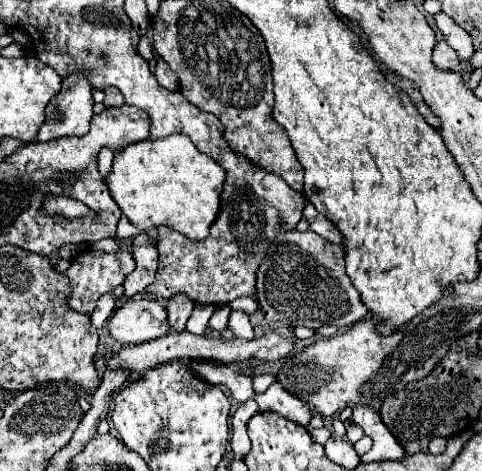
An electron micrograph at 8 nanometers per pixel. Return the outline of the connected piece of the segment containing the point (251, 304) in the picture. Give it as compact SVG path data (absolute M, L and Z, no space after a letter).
M238 297L238 299L234 299L234 301L230 303L230 307L232 307L232 309L242 309L242 311L246 311L248 315L252 315L252 313L258 311L258 301L256 301L254 297Z

